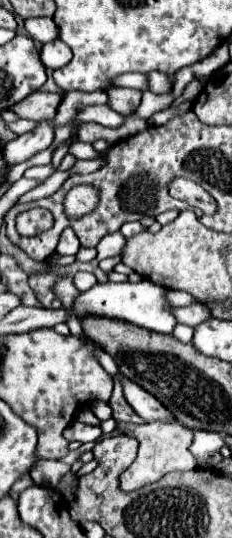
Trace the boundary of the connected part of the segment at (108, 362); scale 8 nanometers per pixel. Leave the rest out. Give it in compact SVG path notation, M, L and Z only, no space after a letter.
M101 352L101 354L97 356L97 360L101 362L101 366L103 366L109 374L113 374L113 376L115 376L115 374L119 374L119 364L117 364L117 362L115 362L115 358L113 358L113 356L109 356L107 352Z

